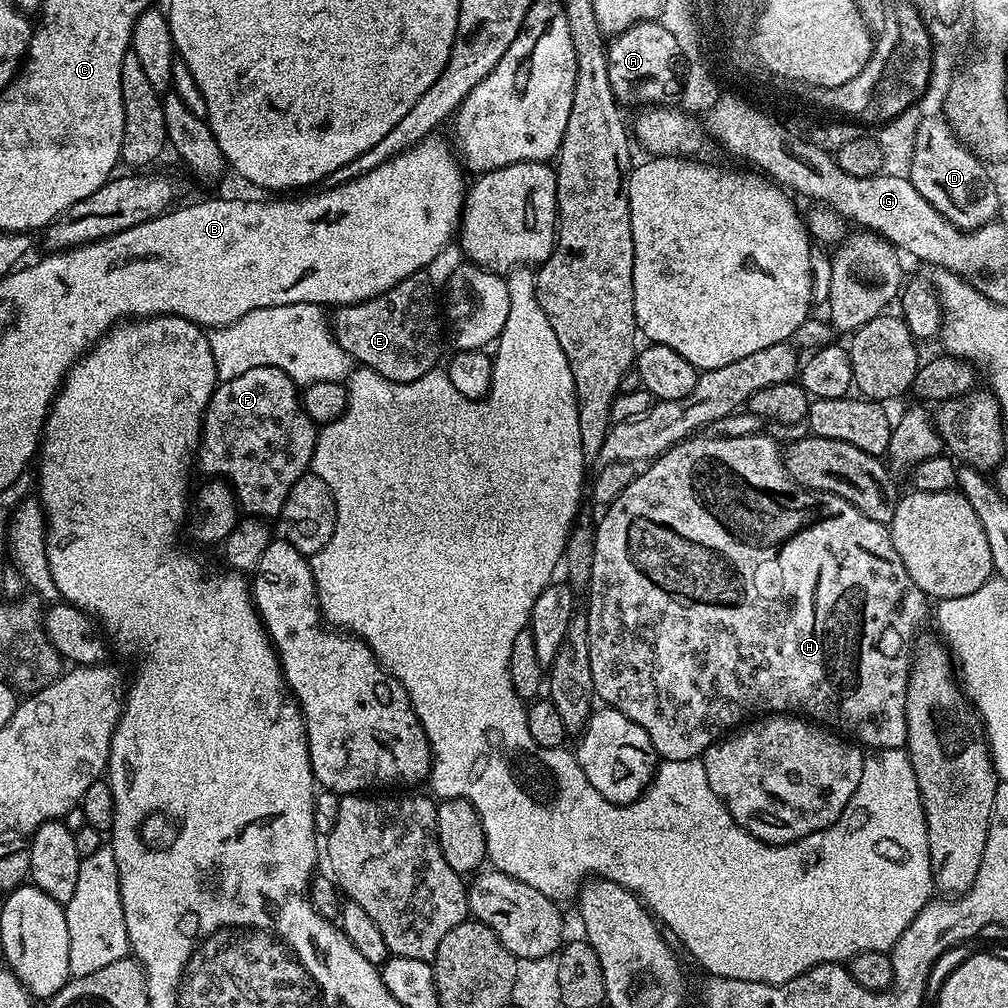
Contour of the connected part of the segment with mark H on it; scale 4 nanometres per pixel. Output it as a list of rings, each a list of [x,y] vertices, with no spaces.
[[[697,434],[687,440],[667,448],[661,456],[656,457],[647,465],[644,473],[636,474],[625,489],[621,490],[618,497],[603,509],[604,517],[600,520],[600,525],[596,524],[593,538],[593,566],[590,570],[589,588],[586,593],[588,600],[588,610],[586,617],[589,628],[589,648],[590,648],[590,674],[594,678],[594,690],[607,707],[618,710],[630,718],[630,722],[638,722],[646,734],[650,734],[653,744],[658,746],[658,756],[661,761],[665,760],[694,760],[703,757],[704,751],[711,744],[715,744],[725,734],[731,733],[737,726],[743,725],[749,718],[757,714],[799,714],[804,718],[811,718],[815,723],[823,724],[845,737],[851,738],[857,745],[868,750],[879,750],[882,748],[904,748],[908,743],[908,723],[906,722],[906,698],[908,694],[908,679],[914,659],[914,645],[917,643],[916,631],[920,628],[920,623],[930,616],[930,600],[925,596],[923,590],[910,578],[902,559],[898,556],[891,541],[889,525],[874,522],[874,518],[866,518],[862,510],[858,510],[846,498],[838,498],[834,494],[825,492],[812,492],[808,488],[803,488],[788,475],[784,465],[784,452],[768,434],[759,434],[748,437],[726,437],[715,436],[713,434]]]

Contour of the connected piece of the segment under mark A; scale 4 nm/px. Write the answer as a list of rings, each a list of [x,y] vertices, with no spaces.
[[[656,20],[631,24],[625,32],[611,37],[607,49],[610,86],[621,105],[664,106],[681,95],[686,71],[681,52],[673,35]]]

